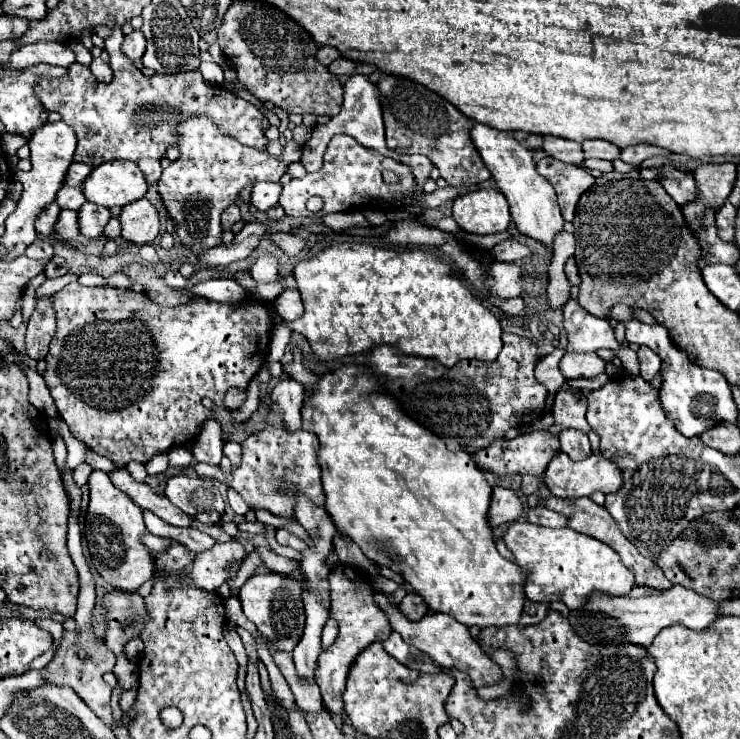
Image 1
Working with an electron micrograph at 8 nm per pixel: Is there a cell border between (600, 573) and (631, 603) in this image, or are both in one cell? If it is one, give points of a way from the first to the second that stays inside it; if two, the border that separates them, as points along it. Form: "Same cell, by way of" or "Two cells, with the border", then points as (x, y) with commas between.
Two cells, with the border (571, 611), (582, 609), (592, 597), (592, 594), (596, 592), (623, 596), (630, 593), (636, 584)

